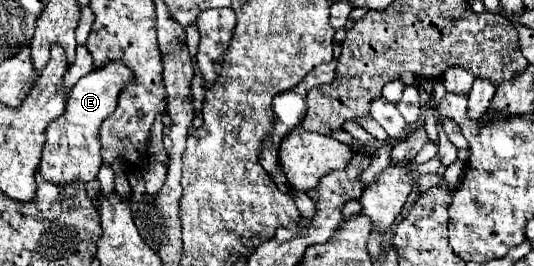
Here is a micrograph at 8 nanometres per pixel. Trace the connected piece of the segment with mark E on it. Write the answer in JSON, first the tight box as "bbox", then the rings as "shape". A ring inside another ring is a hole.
{"bbox":[39,60,133,186],"shape":[[[117,60],[117,62],[107,62],[103,68],[89,72],[71,88],[65,104],[65,114],[59,116],[45,132],[47,142],[39,164],[39,172],[43,174],[45,180],[61,186],[71,184],[77,178],[81,178],[83,182],[95,180],[103,164],[99,128],[103,120],[111,116],[111,112],[115,112],[119,92],[129,84],[131,78],[133,78],[131,70]]]}

